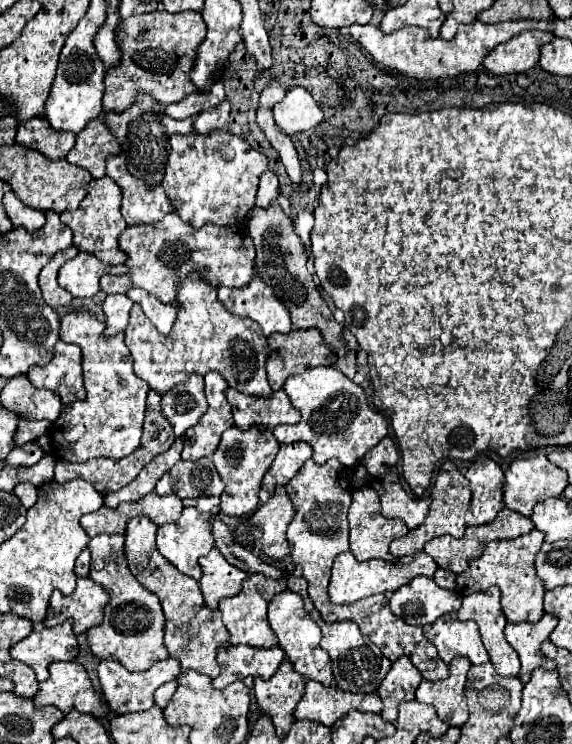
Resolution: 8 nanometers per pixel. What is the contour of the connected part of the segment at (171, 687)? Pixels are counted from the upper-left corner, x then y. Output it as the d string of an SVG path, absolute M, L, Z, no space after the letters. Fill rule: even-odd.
M174 680L174 682L166 682L166 684L162 684L162 686L154 692L154 702L156 702L156 706L164 708L164 706L168 704L168 700L172 698L174 690L176 690L176 680Z

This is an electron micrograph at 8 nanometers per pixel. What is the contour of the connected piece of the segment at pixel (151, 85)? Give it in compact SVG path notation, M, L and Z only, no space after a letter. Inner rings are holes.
M184 10L178 14L170 12L150 12L136 14L132 18L120 20L116 28L116 44L120 50L120 62L116 68L108 68L104 78L104 112L124 112L136 104L138 94L150 94L158 104L180 102L188 94L196 92L188 80L196 46L206 36L206 24L200 12Z

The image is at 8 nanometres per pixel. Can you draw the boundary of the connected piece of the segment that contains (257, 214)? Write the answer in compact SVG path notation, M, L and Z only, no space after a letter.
M272 204L268 210L262 208L252 208L252 212L248 214L248 222L246 222L248 234L254 240L256 246L256 262L254 268L258 270L258 274L272 284L272 288L280 294L280 300L284 300L284 304L290 308L290 316L292 316L292 324L296 328L312 328L316 326L318 330L322 330L322 338L324 342L336 352L338 360L336 360L336 368L340 372L344 372L348 378L352 378L356 374L356 352L354 350L346 350L344 338L342 338L342 326L334 320L328 304L322 300L320 292L316 290L314 278L308 272L308 258L304 252L304 246L300 242L300 238L294 234L294 222L288 218L288 214L284 212L284 208L280 204Z

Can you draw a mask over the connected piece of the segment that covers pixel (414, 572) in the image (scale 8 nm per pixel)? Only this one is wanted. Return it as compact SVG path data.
M350 550L342 552L336 556L334 566L332 566L332 580L328 586L328 594L330 600L334 604L352 604L360 598L366 596L374 596L374 594L384 594L384 592L394 592L396 588L400 588L402 584L408 584L412 578L416 576L434 576L436 572L436 562L432 556L428 556L426 552L416 552L412 556L404 556L398 562L388 562L388 560L368 560L368 562L358 562Z

